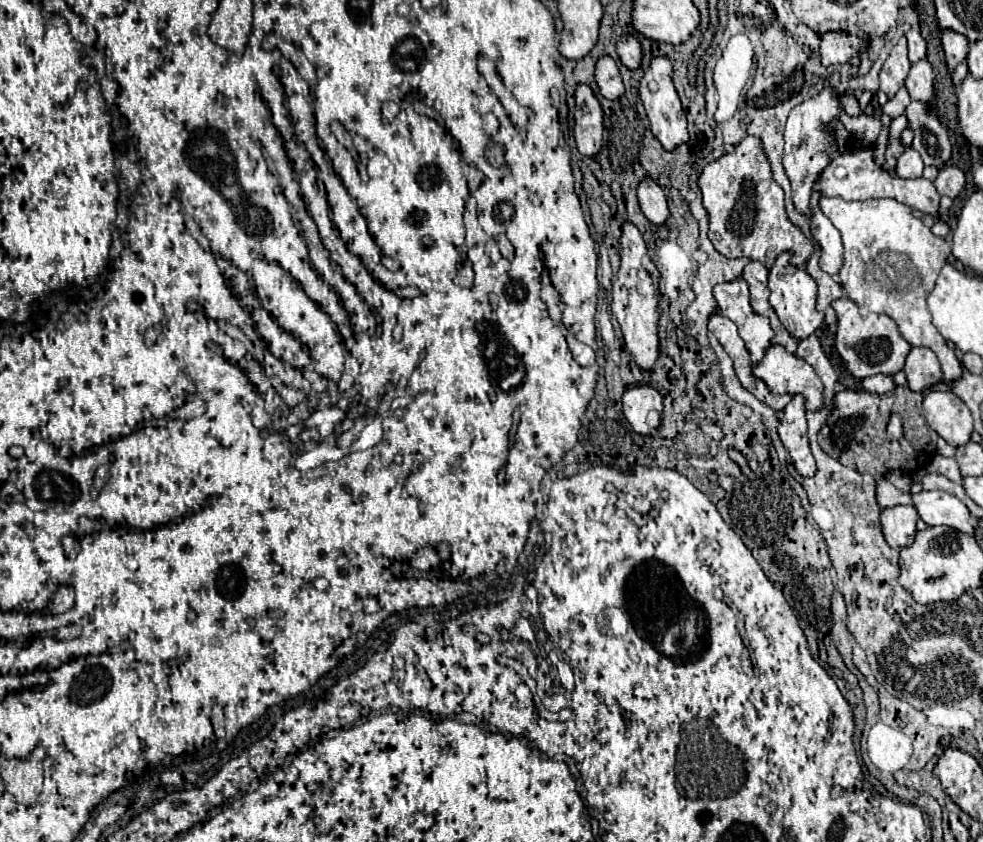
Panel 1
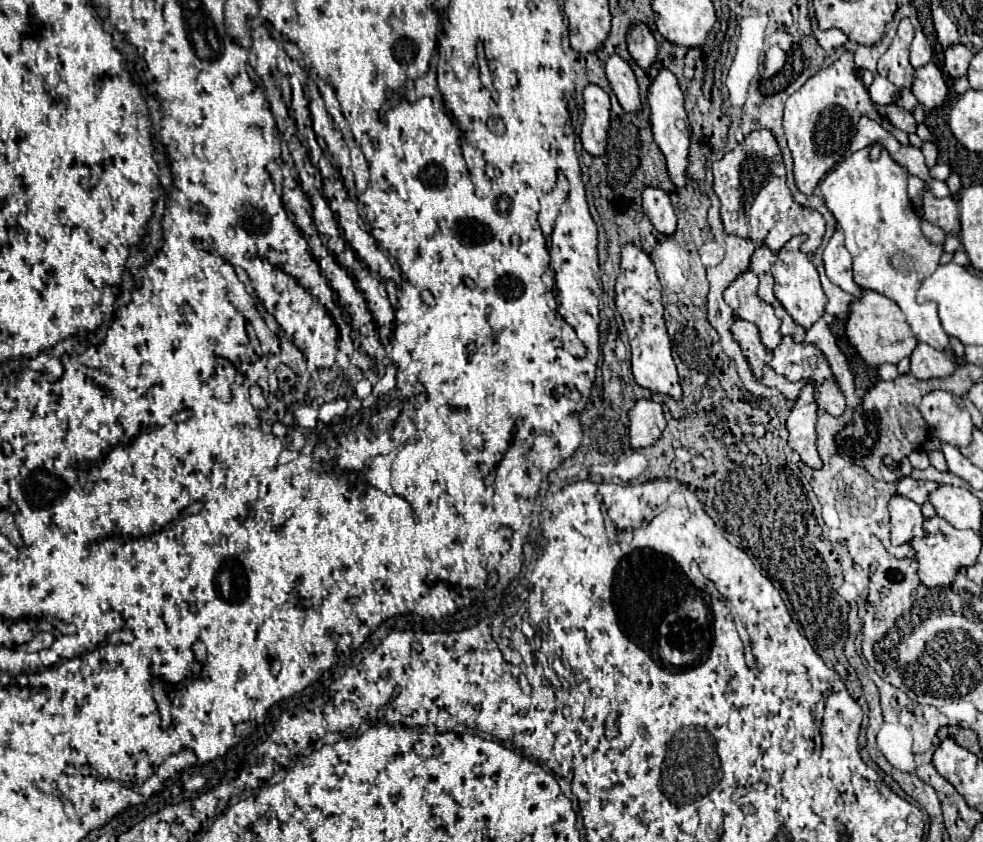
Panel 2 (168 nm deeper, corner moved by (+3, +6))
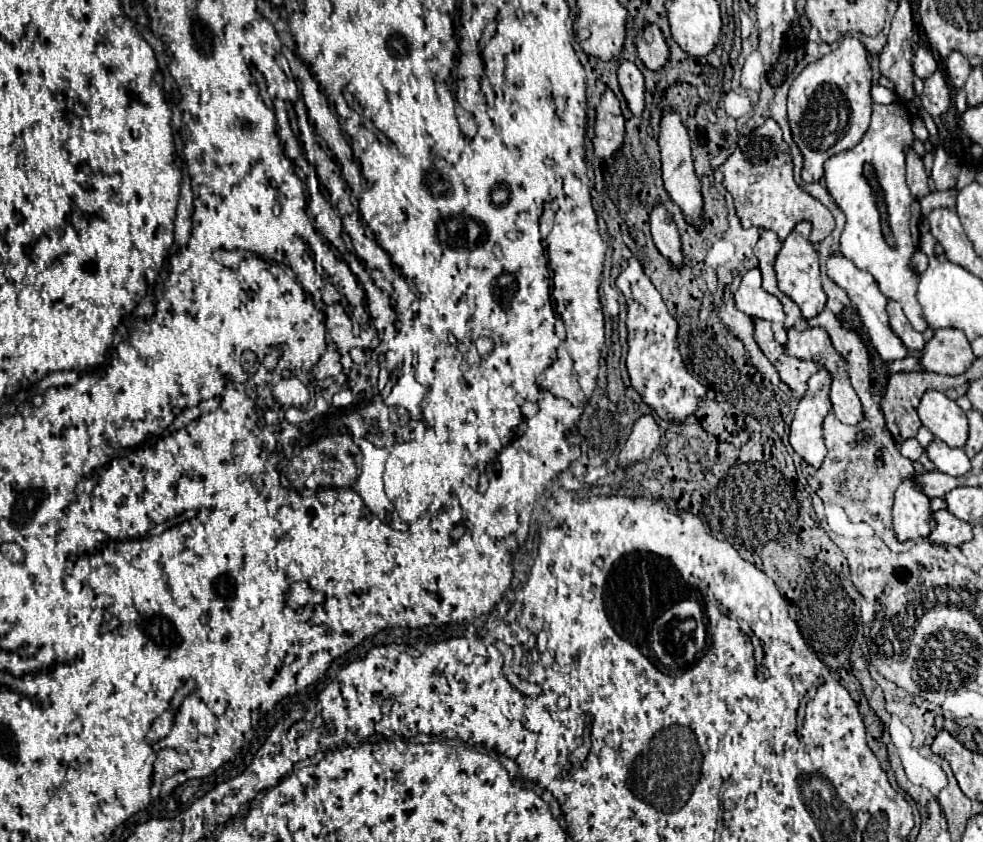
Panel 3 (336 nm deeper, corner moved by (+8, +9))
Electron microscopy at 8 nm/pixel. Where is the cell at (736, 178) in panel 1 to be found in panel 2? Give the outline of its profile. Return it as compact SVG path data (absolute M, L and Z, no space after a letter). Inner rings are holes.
M757 129L749 133L743 143L725 153L721 161L713 163L713 175L713 189L721 199L721 219L727 233L763 243L773 253L779 253L791 237L801 233L807 235L807 241L801 245L803 253L813 253L821 245L825 235L825 219L819 211L801 207L793 199L787 187L781 149L771 129Z

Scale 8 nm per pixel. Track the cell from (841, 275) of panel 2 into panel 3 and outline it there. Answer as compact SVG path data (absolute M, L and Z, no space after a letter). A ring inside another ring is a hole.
M830 254L828 260L826 260L826 272L828 272L828 278L840 286L848 298L856 304L858 308L858 314L868 330L868 336L870 336L870 342L874 344L874 348L878 350L880 358L882 360L894 360L894 358L904 358L908 354L908 350L904 348L904 344L900 342L900 338L890 330L890 324L888 324L888 314L886 314L886 298L880 294L878 290L878 284L874 282L874 278L868 274L868 272L862 272L858 270L846 256L842 254Z

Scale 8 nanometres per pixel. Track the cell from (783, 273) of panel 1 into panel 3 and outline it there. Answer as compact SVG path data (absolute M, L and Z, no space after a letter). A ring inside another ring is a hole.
M800 222L784 240L782 250L778 252L778 258L774 262L774 270L776 270L776 278L778 278L778 288L782 294L790 296L794 300L794 304L800 308L802 318L814 318L822 312L822 308L826 306L826 294L822 290L820 284L820 266L818 266L818 254L814 250L814 246L808 240L810 236L810 222Z

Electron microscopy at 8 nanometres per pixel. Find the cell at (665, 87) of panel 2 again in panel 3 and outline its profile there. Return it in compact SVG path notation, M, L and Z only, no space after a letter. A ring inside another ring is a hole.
M670 108L664 112L664 116L660 118L660 134L658 134L658 144L660 144L660 152L662 152L662 178L664 178L664 188L668 190L670 198L682 208L684 218L694 224L700 226L702 218L702 196L700 196L700 182L694 174L694 166L692 166L692 156L690 156L690 138L686 132L686 126L680 120L680 114Z

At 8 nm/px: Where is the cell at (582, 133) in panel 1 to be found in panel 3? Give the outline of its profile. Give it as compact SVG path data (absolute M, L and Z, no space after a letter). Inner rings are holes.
M606 90L596 106L592 146L600 158L610 158L622 142L624 142L624 118L620 114L620 102L612 90Z

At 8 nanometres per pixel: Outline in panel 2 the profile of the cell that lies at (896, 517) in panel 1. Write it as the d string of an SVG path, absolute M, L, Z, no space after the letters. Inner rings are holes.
M893 495L889 501L889 513L891 513L891 543L893 545L903 545L909 543L913 537L925 537L927 531L923 527L923 513L921 507L903 497L903 495Z

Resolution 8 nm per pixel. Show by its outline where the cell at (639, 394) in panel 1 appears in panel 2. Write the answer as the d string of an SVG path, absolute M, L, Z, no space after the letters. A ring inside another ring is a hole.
M641 399L635 403L635 407L629 411L631 419L631 447L643 449L651 447L659 441L663 429L665 429L665 417L659 403L651 403L647 399Z

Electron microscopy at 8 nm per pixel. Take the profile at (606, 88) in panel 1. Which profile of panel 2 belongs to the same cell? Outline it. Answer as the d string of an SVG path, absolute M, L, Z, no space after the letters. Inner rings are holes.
M611 55L605 63L607 79L621 103L621 107L627 113L639 113L641 111L641 95L639 95L639 85L633 69L629 67L627 61L623 61L619 55Z

